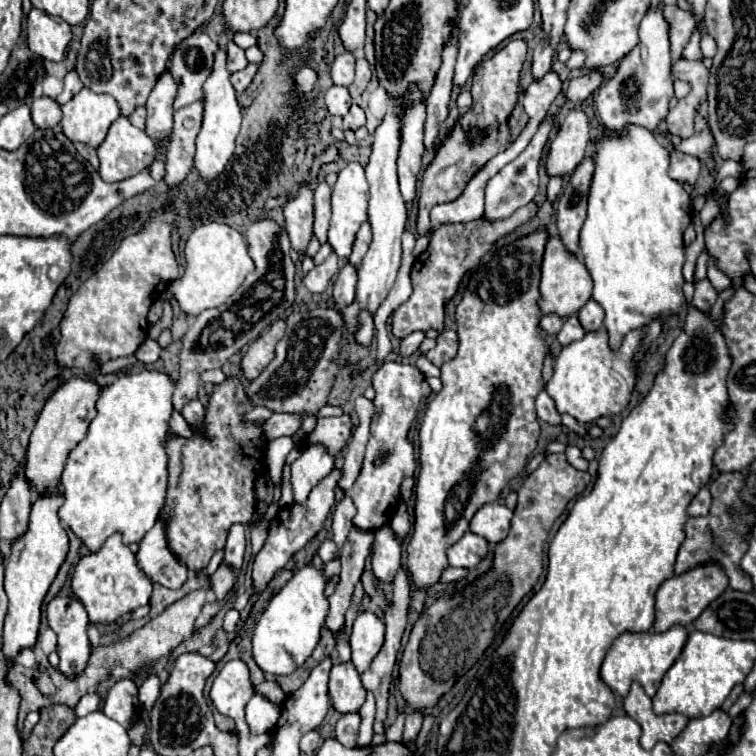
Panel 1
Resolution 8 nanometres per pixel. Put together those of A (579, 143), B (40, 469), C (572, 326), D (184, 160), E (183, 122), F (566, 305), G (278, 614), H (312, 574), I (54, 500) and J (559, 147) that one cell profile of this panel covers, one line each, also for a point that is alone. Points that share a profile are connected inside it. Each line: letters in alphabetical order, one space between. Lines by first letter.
A J
B
C
D E
F
G H
I

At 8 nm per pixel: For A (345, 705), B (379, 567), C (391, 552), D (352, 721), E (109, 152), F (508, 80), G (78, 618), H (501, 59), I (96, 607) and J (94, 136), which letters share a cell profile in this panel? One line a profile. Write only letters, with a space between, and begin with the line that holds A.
A
B C
D
E
F H
G
I
J

